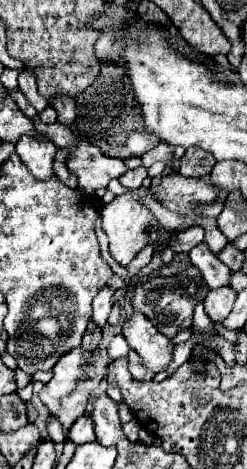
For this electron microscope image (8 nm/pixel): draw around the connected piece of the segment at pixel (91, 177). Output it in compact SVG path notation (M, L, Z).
M87 141L77 143L77 151L69 155L67 167L79 177L79 189L87 195L93 195L97 189L107 187L111 179L127 173L127 165L121 159L105 157Z

